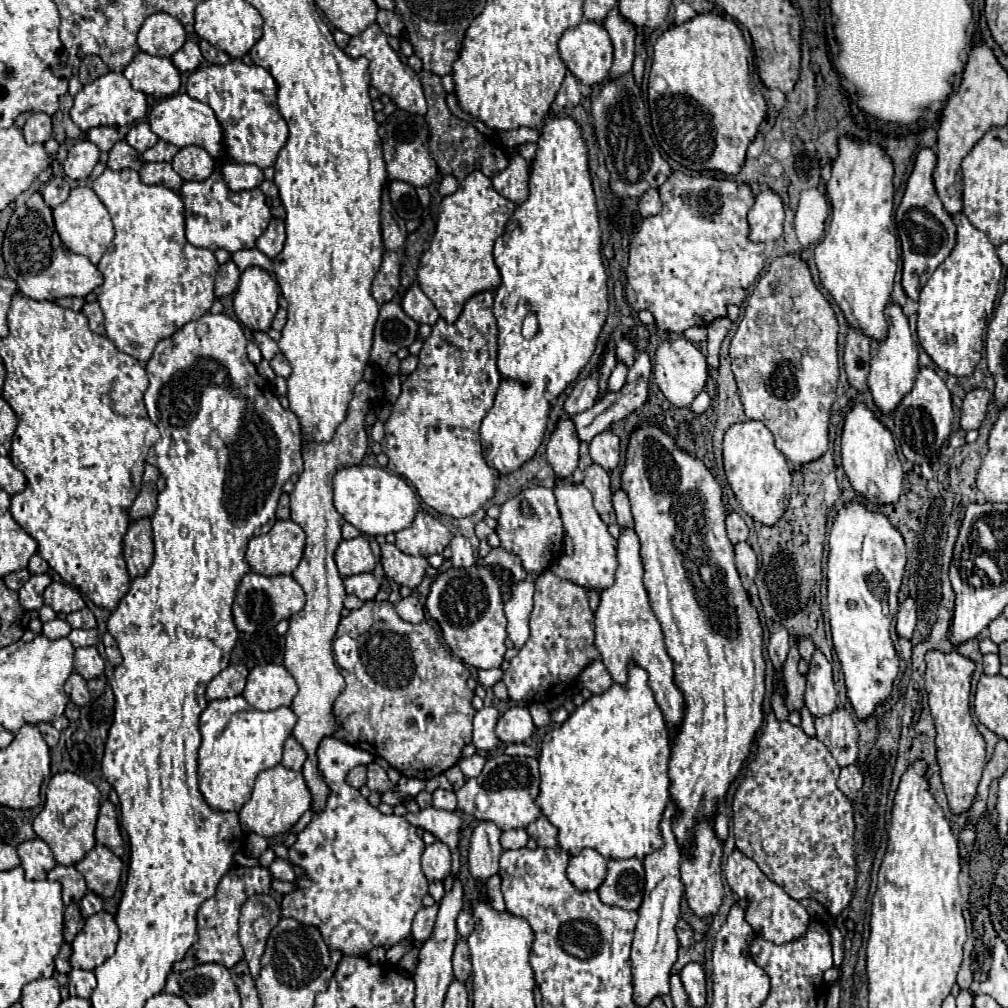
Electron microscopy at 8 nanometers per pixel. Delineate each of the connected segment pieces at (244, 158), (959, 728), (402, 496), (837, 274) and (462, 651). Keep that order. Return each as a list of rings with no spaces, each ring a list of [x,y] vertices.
[[[232,59],[226,65],[206,65],[188,77],[186,91],[214,109],[224,129],[224,147],[230,161],[254,163],[260,169],[274,165],[278,151],[288,139],[288,125],[276,105],[276,81],[266,69],[246,65],[240,59]]]
[[[928,651],[926,653],[926,691],[930,697],[930,711],[936,725],[936,747],[940,777],[954,813],[970,809],[984,765],[986,765],[986,741],[970,715],[970,679],[976,663],[958,651]]]
[[[344,467],[334,475],[334,507],[336,511],[360,529],[364,535],[398,533],[412,525],[420,505],[414,489],[400,475],[388,473],[382,467]]]
[[[844,137],[838,147],[840,155],[832,165],[832,177],[826,185],[832,221],[826,237],[816,247],[814,261],[822,287],[838,303],[848,325],[872,341],[884,341],[888,333],[884,309],[890,303],[898,263],[896,227],[892,221],[894,167],[878,145]]]
[[[472,565],[468,569],[450,567],[446,571],[440,571],[430,585],[430,593],[426,597],[426,611],[440,625],[442,637],[448,643],[450,651],[458,659],[462,659],[466,665],[474,665],[476,669],[492,669],[492,667],[502,665],[504,653],[506,653],[506,645],[504,645],[504,641],[506,641],[506,619],[504,619],[504,611],[502,611],[500,583],[496,581],[490,567]]]

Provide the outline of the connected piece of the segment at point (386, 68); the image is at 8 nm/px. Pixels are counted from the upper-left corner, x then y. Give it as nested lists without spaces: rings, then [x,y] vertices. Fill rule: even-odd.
[[[376,23],[370,25],[364,33],[352,37],[344,51],[348,57],[366,57],[370,61],[370,79],[372,79],[370,83],[372,83],[372,87],[376,87],[380,93],[388,95],[390,101],[398,109],[404,109],[404,111],[414,113],[414,115],[426,115],[426,99],[422,93],[422,83],[420,83],[418,73],[414,73],[406,63],[402,63],[398,53],[388,45],[384,31]]]

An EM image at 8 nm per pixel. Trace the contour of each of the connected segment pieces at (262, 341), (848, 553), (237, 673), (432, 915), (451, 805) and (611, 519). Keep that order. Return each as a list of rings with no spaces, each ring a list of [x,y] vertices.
[[[254,331],[252,335],[254,335],[254,341],[256,341],[256,345],[260,347],[262,357],[264,357],[266,361],[270,361],[276,353],[280,353],[276,341],[272,341],[272,339],[268,337],[268,333],[264,333],[264,331]]]
[[[862,503],[844,505],[830,531],[830,555],[828,555],[828,617],[832,629],[832,643],[836,657],[840,659],[846,697],[852,703],[858,719],[868,719],[878,705],[890,699],[896,675],[900,671],[900,659],[890,639],[890,625],[898,613],[898,589],[902,583],[906,563],[906,545],[900,531],[880,513],[872,513]]]
[[[228,665],[208,683],[206,701],[242,695],[246,687],[246,677],[248,677],[248,669],[244,665]]]
[[[438,903],[432,907],[422,907],[412,923],[412,937],[418,941],[426,941],[432,935],[434,923],[436,923],[436,913],[438,913]]]
[[[436,789],[436,791],[432,793],[432,805],[438,807],[438,809],[454,811],[454,809],[456,809],[456,795],[454,795],[454,791]]]
[[[592,463],[584,469],[584,481],[582,481],[594,495],[594,507],[600,515],[600,519],[610,525],[616,523],[616,515],[612,515],[612,489],[610,489],[610,477],[608,471],[604,471],[600,465]]]

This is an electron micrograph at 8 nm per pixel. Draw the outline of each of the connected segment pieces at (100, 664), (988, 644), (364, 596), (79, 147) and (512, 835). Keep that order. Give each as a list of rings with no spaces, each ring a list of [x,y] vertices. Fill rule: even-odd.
[[[80,647],[74,655],[74,671],[80,673],[86,681],[104,673],[104,659],[96,647]]]
[[[987,629],[982,631],[979,637],[980,637],[979,649],[983,655],[988,653],[998,653],[999,651],[998,645],[995,644],[990,639]]]
[[[372,573],[350,575],[344,579],[344,585],[346,585],[346,593],[352,593],[362,601],[370,601],[378,593],[378,581],[374,579]]]
[[[78,141],[68,151],[68,157],[64,161],[64,171],[70,179],[88,179],[90,171],[98,163],[100,149],[90,141]]]
[[[510,829],[502,833],[502,847],[504,849],[522,849],[528,843],[526,829]]]

